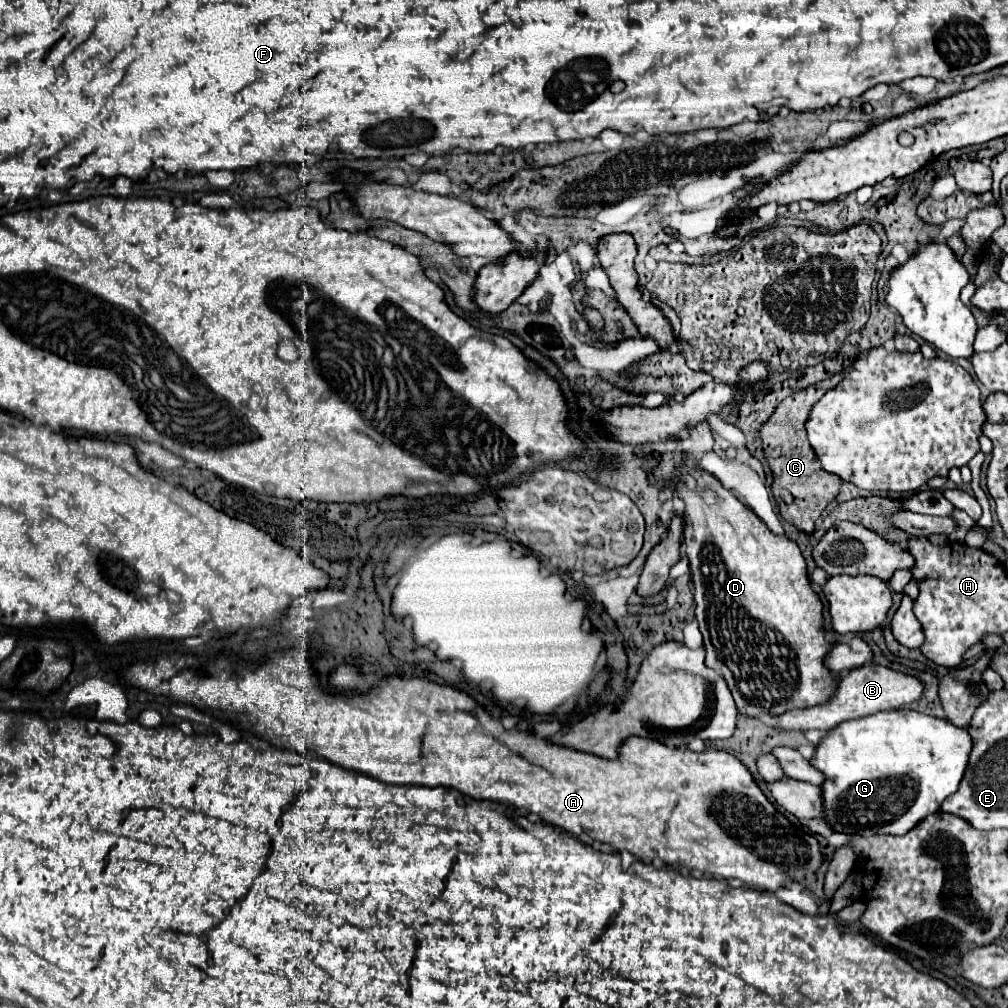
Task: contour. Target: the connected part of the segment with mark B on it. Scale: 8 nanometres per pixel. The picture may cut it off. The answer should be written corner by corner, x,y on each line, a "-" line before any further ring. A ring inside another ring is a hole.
864,664
862,668
856,668
856,670
852,670
840,678
838,692
832,696
830,702
826,702
822,706
804,708
804,710
784,712
780,716
778,724
782,730
812,730
812,728
832,730
846,720
864,718
864,716
884,712
884,710
898,710
906,704
918,702
922,698
922,694
924,694
924,684
920,678
906,674
906,672
896,672
896,670
886,668
886,666

